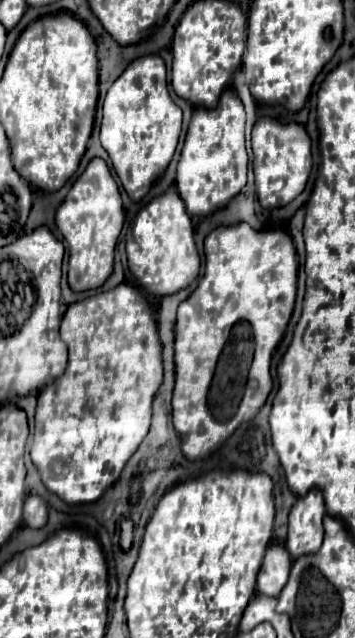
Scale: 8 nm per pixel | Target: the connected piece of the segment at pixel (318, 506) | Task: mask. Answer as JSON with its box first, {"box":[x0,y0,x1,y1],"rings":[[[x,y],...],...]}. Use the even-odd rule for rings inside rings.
{"box":[285,489,325,559],"rings":[[[311,489],[295,501],[289,511],[289,535],[285,541],[285,547],[293,559],[303,553],[319,551],[323,541],[323,515],[325,503],[319,489]]]}

